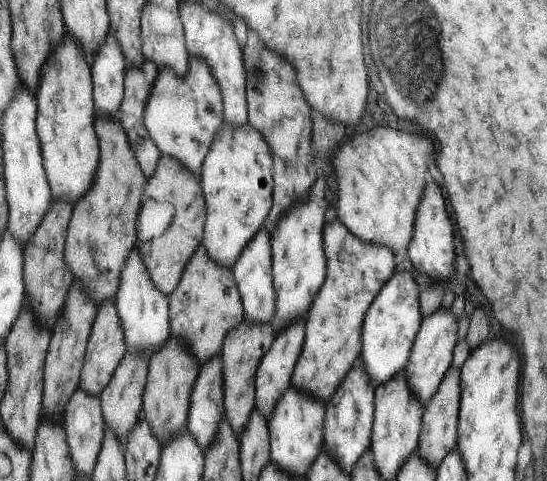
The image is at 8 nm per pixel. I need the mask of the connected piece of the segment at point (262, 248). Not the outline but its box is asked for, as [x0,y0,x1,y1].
[232,229,277,324]

